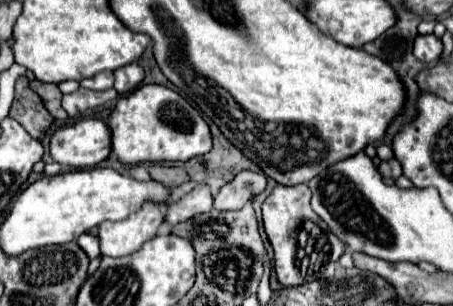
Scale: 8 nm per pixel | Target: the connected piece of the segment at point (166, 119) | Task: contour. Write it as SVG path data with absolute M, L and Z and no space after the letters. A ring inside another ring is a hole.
M146 84L116 102L108 120L112 132L112 154L128 166L142 162L186 162L212 148L212 136L202 116L174 90Z

